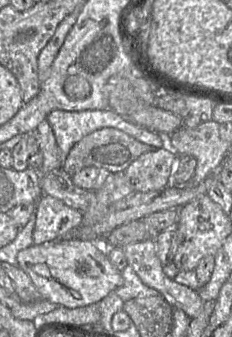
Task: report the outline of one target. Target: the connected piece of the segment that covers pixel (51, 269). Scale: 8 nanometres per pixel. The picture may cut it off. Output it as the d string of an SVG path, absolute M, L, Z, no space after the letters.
M65 237L43 244L32 244L17 254L17 266L31 278L42 299L74 309L96 304L122 286L123 277L106 255L105 240L81 240Z

